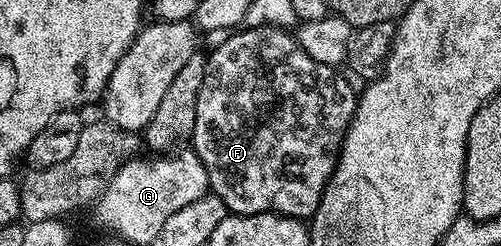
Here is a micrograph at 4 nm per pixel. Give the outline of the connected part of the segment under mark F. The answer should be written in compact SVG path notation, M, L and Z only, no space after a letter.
M281 25L237 29L223 45L208 52L203 89L199 89L195 109L191 150L203 161L212 194L221 198L226 212L258 215L273 211L309 221L321 204L327 181L333 176L337 152L353 120L358 96L340 70L309 57L285 29Z

